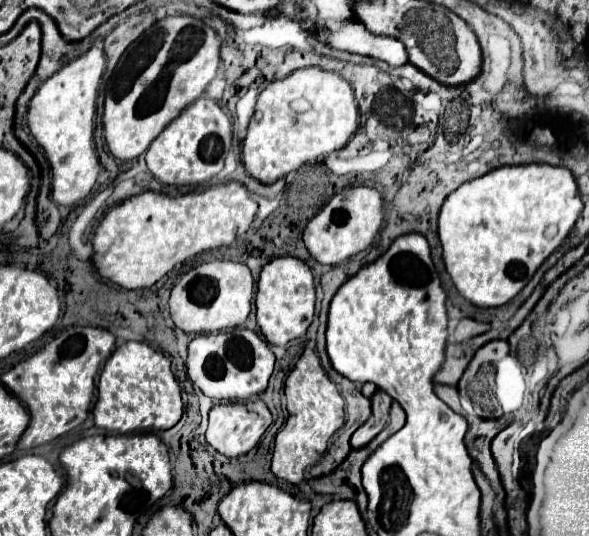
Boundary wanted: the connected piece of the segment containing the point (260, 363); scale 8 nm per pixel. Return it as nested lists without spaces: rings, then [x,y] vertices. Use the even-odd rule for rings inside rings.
[[[242,326],[228,332],[200,334],[188,344],[186,372],[190,382],[212,400],[248,400],[262,394],[274,370],[274,354],[268,342]]]

